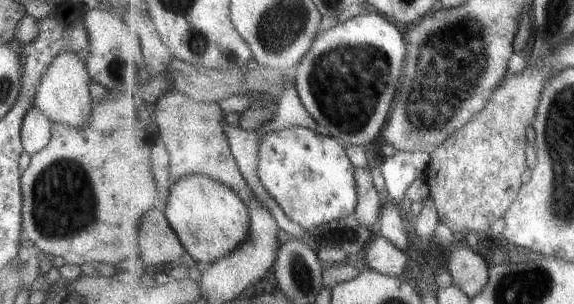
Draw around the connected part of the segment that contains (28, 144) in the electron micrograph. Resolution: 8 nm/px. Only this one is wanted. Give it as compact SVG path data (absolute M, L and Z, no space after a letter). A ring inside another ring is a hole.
M33 104L23 115L20 124L22 150L28 155L41 150L48 142L52 122Z

